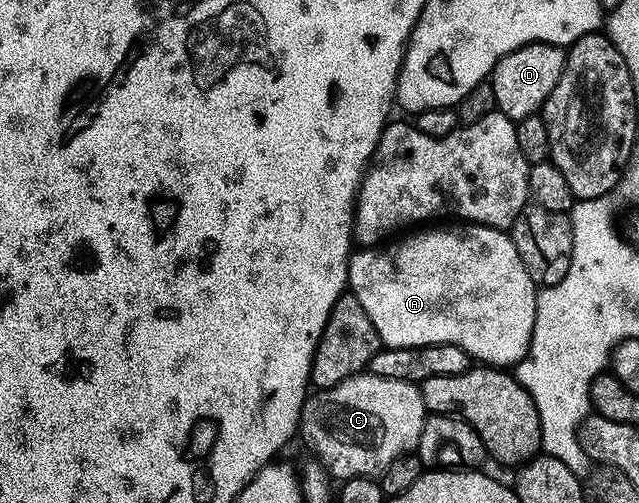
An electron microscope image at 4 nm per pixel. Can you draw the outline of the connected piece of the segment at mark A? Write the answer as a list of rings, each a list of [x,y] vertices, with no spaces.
[[[465,223],[460,227],[462,229],[429,229],[426,233],[413,231],[408,234],[410,237],[406,241],[397,241],[394,245],[386,244],[384,247],[358,248],[349,258],[348,292],[353,293],[355,299],[359,299],[359,303],[363,303],[367,315],[371,315],[371,323],[375,323],[375,331],[379,331],[382,346],[390,349],[414,349],[420,345],[451,343],[455,347],[463,347],[465,354],[474,362],[484,363],[489,367],[515,367],[529,350],[537,319],[539,286],[531,279],[527,267],[523,267],[523,259],[519,259],[519,251],[515,251],[515,243],[508,232],[472,223]]]

